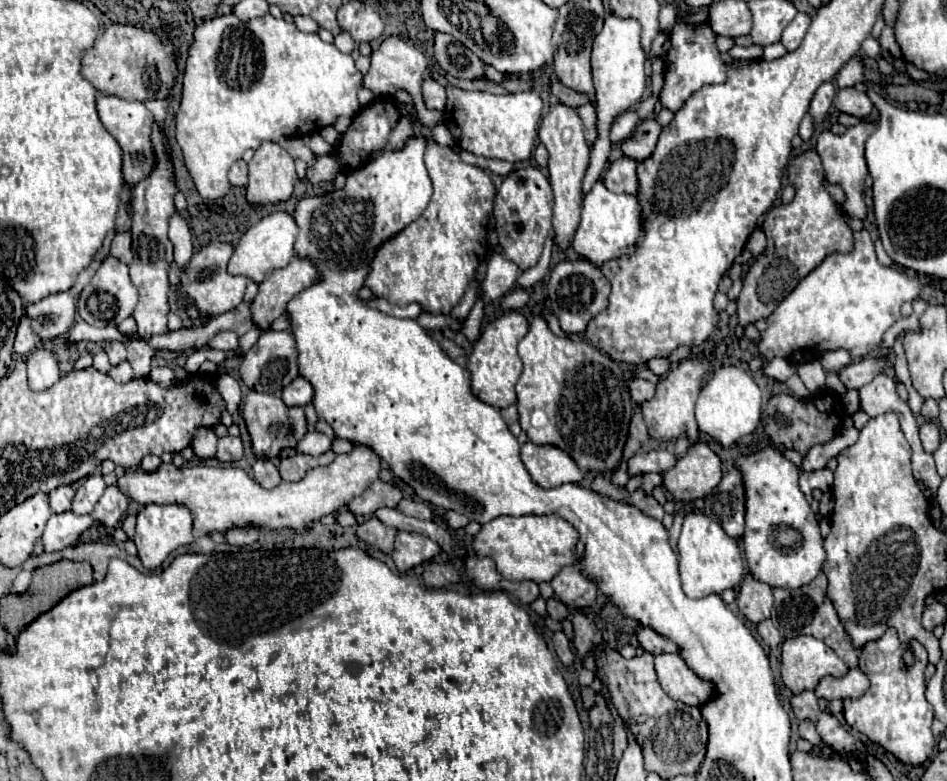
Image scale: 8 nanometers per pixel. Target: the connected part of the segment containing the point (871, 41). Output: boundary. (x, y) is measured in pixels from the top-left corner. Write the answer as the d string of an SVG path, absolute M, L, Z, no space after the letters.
M868 37L864 43L862 43L862 49L860 49L864 55L868 55L868 57L878 57L880 53L882 53L882 47L880 47L880 43L878 43L878 39L874 39L874 37Z

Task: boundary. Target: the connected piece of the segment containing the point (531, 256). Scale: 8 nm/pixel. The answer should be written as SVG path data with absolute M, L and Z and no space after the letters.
M534 167L512 171L500 185L494 197L494 221L498 231L498 245L502 257L516 263L522 271L536 265L546 237L552 233L552 207L554 197L546 175Z

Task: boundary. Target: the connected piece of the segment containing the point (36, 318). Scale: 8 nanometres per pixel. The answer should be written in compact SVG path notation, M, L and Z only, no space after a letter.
M115 229L110 231L110 235L104 239L104 245L92 257L92 263L78 275L72 289L68 289L66 293L56 293L52 297L46 297L46 299L26 307L26 313L32 319L32 327L42 337L42 341L62 337L62 335L66 335L70 331L70 327L74 325L78 293L92 279L92 275L100 267L102 259L110 253L108 249L110 249L110 241L114 239L114 235L116 235Z

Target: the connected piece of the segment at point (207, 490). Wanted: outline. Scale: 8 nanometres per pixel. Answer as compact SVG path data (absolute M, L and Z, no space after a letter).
M354 445L354 449L350 453L336 455L336 459L330 465L312 469L312 473L308 473L308 477L304 477L304 481L298 481L298 483L282 481L274 489L262 489L254 479L250 479L238 467L206 467L206 465L176 467L174 463L162 463L156 471L150 471L150 473L146 473L142 469L126 469L118 475L114 485L122 493L126 493L130 501L134 501L142 507L150 505L150 503L158 503L158 505L176 503L176 505L186 507L194 517L194 529L204 531L204 533L210 533L210 531L224 533L228 527L236 527L236 525L256 525L256 527L268 527L268 529L290 527L294 531L304 531L320 517L340 511L352 497L360 495L372 481L376 481L380 477L380 461L382 459L370 447Z

